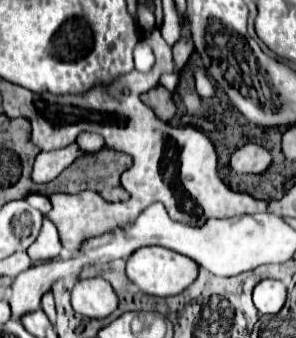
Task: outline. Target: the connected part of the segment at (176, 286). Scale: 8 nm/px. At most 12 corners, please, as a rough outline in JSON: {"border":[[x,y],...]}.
{"border":[[139,248],[129,280],[151,296],[177,296],[197,280],[195,260]]}

